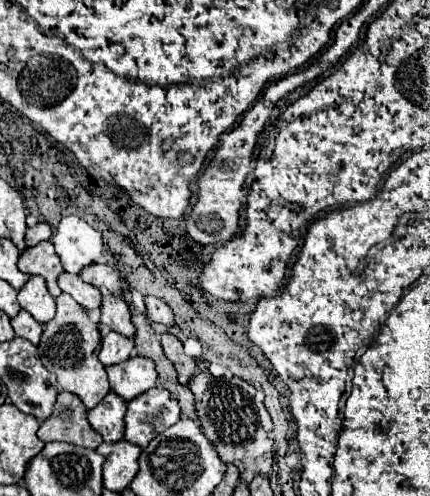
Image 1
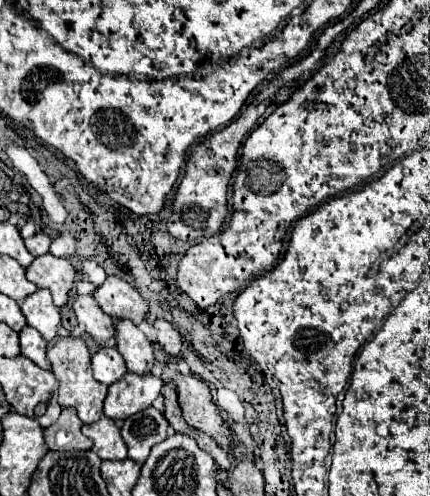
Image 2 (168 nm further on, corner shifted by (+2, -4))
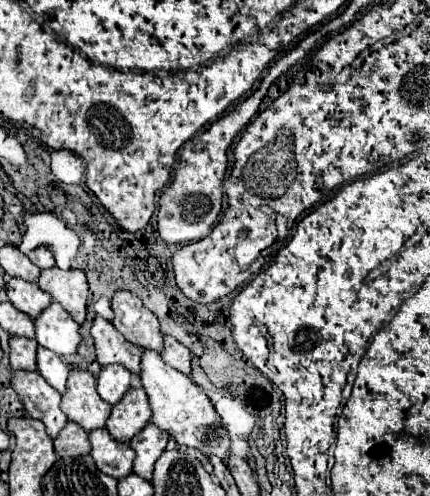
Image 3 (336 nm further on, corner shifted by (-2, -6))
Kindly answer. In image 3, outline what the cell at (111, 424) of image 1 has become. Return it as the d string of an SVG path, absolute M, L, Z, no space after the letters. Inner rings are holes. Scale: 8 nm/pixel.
M106 430L90 432L90 444L92 444L90 454L100 472L116 480L132 474L134 450L130 448L130 444L116 442L112 436L108 436Z

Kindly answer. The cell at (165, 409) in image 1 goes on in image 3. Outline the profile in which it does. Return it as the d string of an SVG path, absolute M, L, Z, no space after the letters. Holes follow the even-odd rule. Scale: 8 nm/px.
M152 422L138 434L132 438L130 446L136 452L136 460L134 460L134 472L144 478L144 480L152 480L152 472L154 472L154 464L160 458L160 454L164 452L168 444L168 434L162 432L160 428L156 428Z

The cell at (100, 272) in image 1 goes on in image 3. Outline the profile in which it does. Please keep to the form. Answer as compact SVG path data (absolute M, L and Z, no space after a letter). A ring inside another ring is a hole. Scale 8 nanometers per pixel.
M116 292L112 298L114 326L116 330L134 346L162 352L162 332L158 318L142 304L142 300L132 292Z

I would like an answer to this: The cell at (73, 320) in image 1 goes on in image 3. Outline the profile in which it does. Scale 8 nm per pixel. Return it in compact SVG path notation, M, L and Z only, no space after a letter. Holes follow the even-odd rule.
M70 366L68 390L62 396L62 412L68 420L82 426L86 432L106 426L112 406L106 404L96 392L96 378L86 372Z

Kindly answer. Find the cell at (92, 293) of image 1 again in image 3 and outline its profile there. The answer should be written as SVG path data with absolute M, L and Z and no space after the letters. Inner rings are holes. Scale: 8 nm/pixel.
M96 316L94 326L90 330L96 346L96 356L102 366L120 364L132 374L140 374L140 360L142 350L130 344L110 322Z

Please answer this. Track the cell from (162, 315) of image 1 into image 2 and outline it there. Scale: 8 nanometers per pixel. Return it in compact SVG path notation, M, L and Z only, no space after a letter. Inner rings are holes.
M156 320L152 326L154 326L156 332L158 332L156 342L158 342L168 354L172 354L172 356L180 354L182 340L180 340L180 334L170 326L170 322L166 322L166 320Z

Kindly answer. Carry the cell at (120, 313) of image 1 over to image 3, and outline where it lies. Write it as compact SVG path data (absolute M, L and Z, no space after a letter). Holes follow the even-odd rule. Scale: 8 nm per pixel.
M142 350L142 384L150 398L150 406L154 410L152 422L168 432L180 446L188 446L198 450L204 456L218 456L228 466L230 458L230 434L220 424L218 414L206 396L206 392L196 386L188 376L170 368L162 362L162 358L152 350Z

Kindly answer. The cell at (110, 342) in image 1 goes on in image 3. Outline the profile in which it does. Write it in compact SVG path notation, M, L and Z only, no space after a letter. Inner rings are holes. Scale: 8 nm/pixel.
M118 364L102 366L102 372L98 376L98 394L104 402L114 406L122 400L122 396L128 390L130 390L130 372L126 368L120 368Z

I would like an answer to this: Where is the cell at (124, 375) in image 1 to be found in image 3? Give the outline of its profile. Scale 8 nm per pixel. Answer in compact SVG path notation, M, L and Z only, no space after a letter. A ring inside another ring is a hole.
M130 390L118 406L112 408L112 414L108 418L106 430L114 440L120 440L122 444L130 442L142 428L150 422L152 412L150 404L146 400L144 390Z

